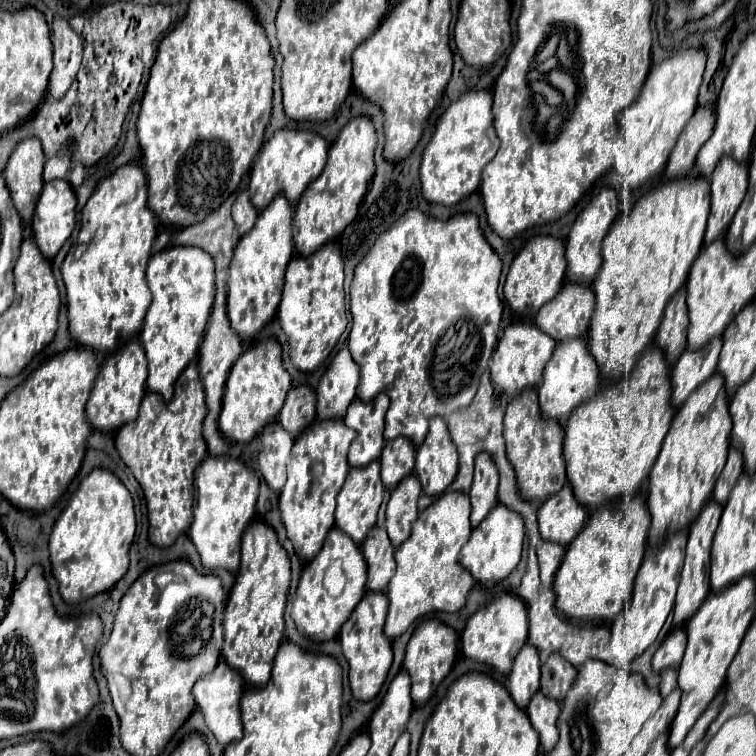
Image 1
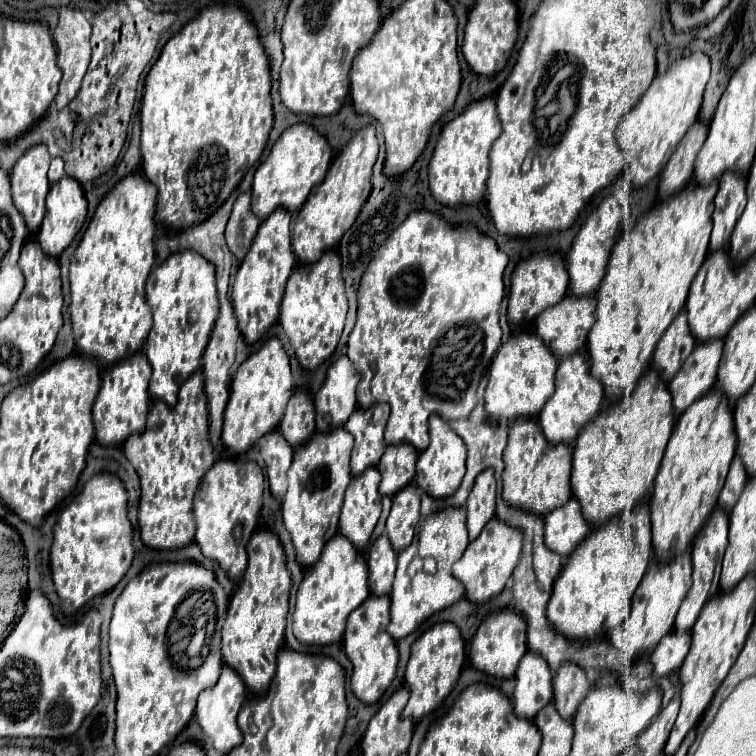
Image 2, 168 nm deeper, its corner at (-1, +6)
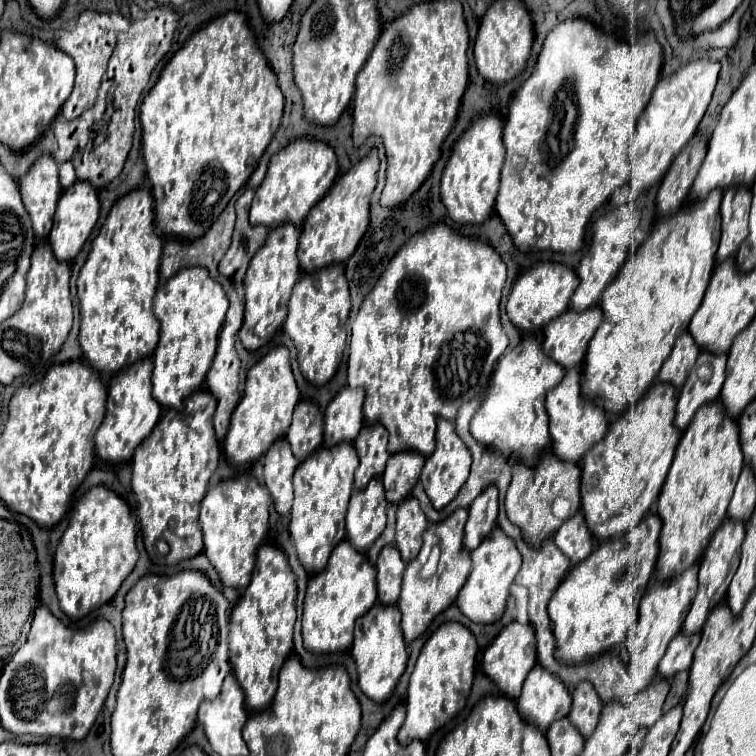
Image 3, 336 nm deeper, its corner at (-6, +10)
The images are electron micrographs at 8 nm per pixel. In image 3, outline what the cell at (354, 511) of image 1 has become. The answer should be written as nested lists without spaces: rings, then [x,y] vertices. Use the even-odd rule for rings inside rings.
[[[379,477],[371,479],[363,491],[353,493],[347,511],[347,541],[351,541],[359,553],[369,551],[383,533],[387,523],[385,509],[387,499]]]

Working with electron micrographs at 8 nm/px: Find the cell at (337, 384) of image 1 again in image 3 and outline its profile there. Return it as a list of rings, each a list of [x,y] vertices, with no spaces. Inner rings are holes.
[[[343,387],[325,411],[323,445],[331,449],[341,441],[355,441],[363,425],[363,391]]]

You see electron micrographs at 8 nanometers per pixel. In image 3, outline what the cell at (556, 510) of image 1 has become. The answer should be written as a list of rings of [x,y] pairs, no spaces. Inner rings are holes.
[[[581,511],[559,527],[559,531],[553,535],[553,541],[571,559],[571,565],[581,563],[593,551],[593,537]]]

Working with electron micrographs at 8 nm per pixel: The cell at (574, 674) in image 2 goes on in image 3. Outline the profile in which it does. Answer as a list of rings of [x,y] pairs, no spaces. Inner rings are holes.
[[[583,681],[575,687],[569,721],[583,733],[583,737],[589,737],[589,733],[593,733],[593,729],[597,727],[601,707],[603,707],[603,701],[599,699],[599,695],[595,693],[589,681]]]

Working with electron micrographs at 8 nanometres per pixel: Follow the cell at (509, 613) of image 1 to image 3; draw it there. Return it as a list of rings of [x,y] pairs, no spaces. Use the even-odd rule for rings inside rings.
[[[517,621],[509,623],[483,653],[483,671],[485,671],[485,675],[503,693],[507,693],[513,699],[517,699],[521,695],[521,685],[523,685],[525,677],[529,675],[529,671],[533,669],[535,663],[537,663],[537,653],[535,653],[535,633],[533,633],[533,627],[517,623]]]

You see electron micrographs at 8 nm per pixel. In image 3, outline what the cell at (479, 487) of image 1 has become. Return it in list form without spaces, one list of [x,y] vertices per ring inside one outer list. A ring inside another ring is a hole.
[[[489,487],[483,491],[473,505],[469,507],[469,519],[465,525],[465,537],[463,537],[463,549],[473,551],[481,541],[491,533],[497,521],[497,487]]]

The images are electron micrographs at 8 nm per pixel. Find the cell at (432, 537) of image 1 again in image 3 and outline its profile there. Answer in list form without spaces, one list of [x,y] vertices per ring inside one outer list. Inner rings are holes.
[[[457,509],[445,521],[429,525],[429,529],[423,535],[421,553],[417,555],[417,559],[413,559],[407,565],[407,569],[403,573],[403,589],[401,589],[401,599],[399,599],[397,605],[403,613],[401,629],[403,629],[403,635],[405,635],[407,643],[417,639],[429,627],[429,623],[455,601],[457,593],[461,591],[461,585],[465,585],[465,581],[467,581],[467,575],[469,575],[469,569],[471,569],[471,559],[469,559],[469,553],[463,551],[463,545],[461,545],[463,543],[465,521],[467,521],[467,509]],[[435,545],[441,549],[441,559],[439,559],[437,573],[431,579],[421,579],[419,571],[427,563],[427,557],[429,557],[429,553]]]

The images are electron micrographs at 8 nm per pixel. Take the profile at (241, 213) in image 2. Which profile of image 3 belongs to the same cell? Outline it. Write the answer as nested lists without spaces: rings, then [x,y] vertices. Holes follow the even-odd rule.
[[[247,189],[239,199],[237,199],[237,223],[233,231],[231,245],[225,253],[225,257],[219,263],[219,273],[233,283],[243,283],[245,271],[257,249],[265,243],[269,229],[267,227],[251,227],[249,223],[249,207],[253,199],[253,189]]]

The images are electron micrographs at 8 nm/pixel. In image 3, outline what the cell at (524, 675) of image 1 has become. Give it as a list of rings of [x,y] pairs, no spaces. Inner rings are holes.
[[[535,665],[525,679],[523,693],[517,699],[517,709],[525,721],[533,721],[533,725],[545,733],[553,721],[569,715],[571,695],[557,675]]]

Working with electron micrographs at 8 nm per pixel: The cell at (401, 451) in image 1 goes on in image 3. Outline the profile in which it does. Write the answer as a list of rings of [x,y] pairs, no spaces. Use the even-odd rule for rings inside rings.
[[[417,451],[393,453],[387,461],[387,469],[383,473],[385,497],[389,503],[401,503],[409,497],[413,485],[419,481],[425,457]]]

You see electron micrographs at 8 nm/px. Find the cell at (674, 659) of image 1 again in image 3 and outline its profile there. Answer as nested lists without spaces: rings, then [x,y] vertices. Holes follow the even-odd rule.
[[[679,633],[667,647],[665,657],[659,663],[659,675],[663,679],[671,679],[679,671],[687,671],[693,661],[693,651],[699,645],[699,635],[683,635]]]

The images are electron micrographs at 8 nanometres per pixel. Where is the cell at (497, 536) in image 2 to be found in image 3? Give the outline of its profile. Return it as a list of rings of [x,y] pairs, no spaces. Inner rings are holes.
[[[499,527],[491,531],[491,535],[471,553],[471,573],[467,583],[457,595],[457,607],[459,611],[469,617],[473,623],[489,625],[495,623],[503,617],[507,599],[509,599],[509,589],[513,585],[513,579],[521,567],[521,555],[515,547],[515,541],[501,533]]]

